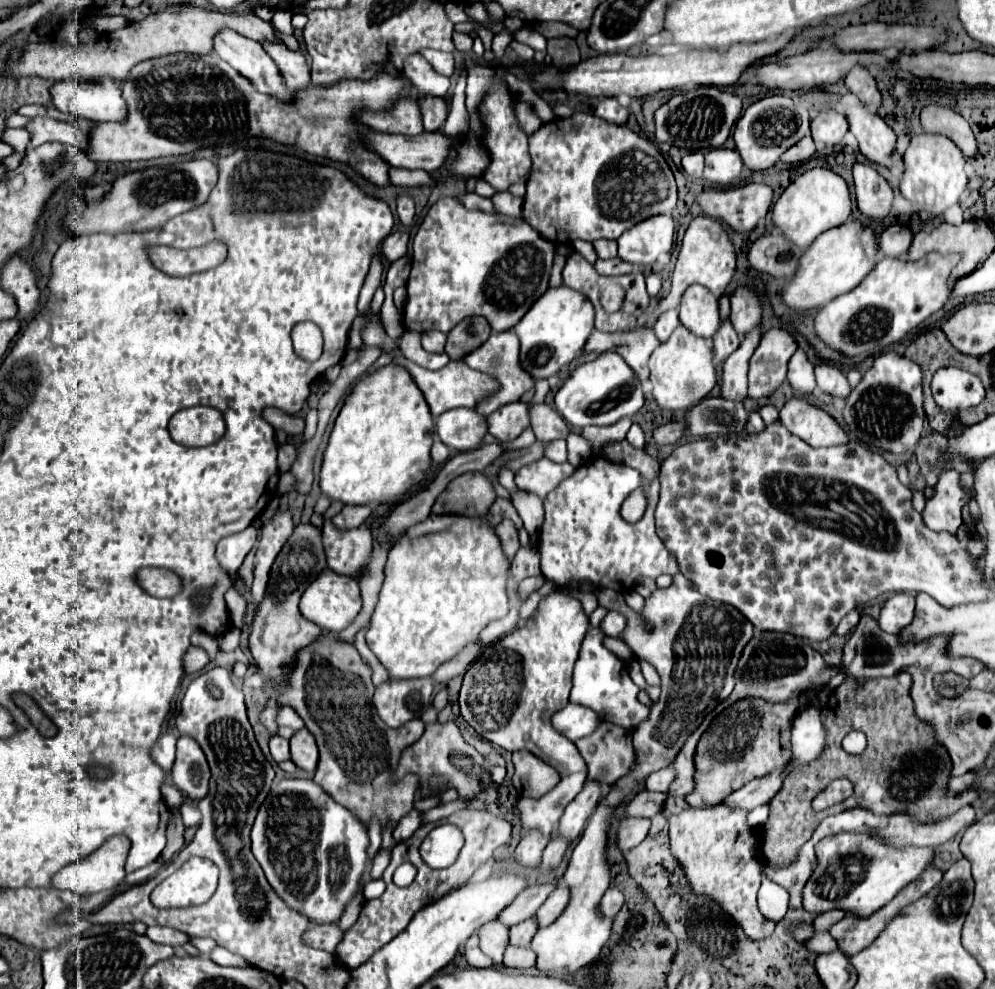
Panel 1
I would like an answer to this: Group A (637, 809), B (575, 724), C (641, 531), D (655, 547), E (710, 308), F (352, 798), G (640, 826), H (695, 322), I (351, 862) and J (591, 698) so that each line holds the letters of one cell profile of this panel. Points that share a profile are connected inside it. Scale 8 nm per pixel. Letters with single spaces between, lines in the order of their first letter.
A
B
C D
E H
F
G
I
J

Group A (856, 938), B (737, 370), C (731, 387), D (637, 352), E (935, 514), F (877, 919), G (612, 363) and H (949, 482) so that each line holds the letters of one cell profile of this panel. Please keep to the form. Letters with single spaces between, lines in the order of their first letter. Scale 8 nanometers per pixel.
A F
B C
D
E H
G

